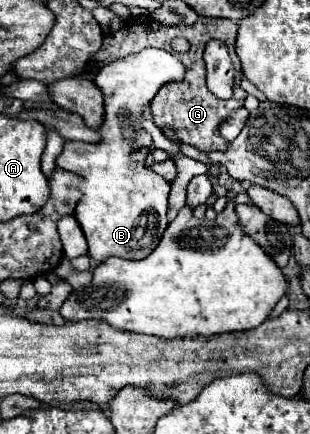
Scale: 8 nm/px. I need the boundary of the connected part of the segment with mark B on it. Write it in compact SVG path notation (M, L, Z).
M147 47L101 67L95 77L95 85L105 97L105 123L99 129L103 141L67 141L63 153L57 157L57 165L61 169L69 169L85 179L83 197L77 203L75 219L85 233L89 257L97 263L103 263L109 257L143 259L159 245L163 237L171 187L161 175L145 167L143 161L133 161L129 153L153 143L151 135L141 131L141 109L151 103L163 83L183 81L183 77L185 65L177 59L177 55L155 47Z

